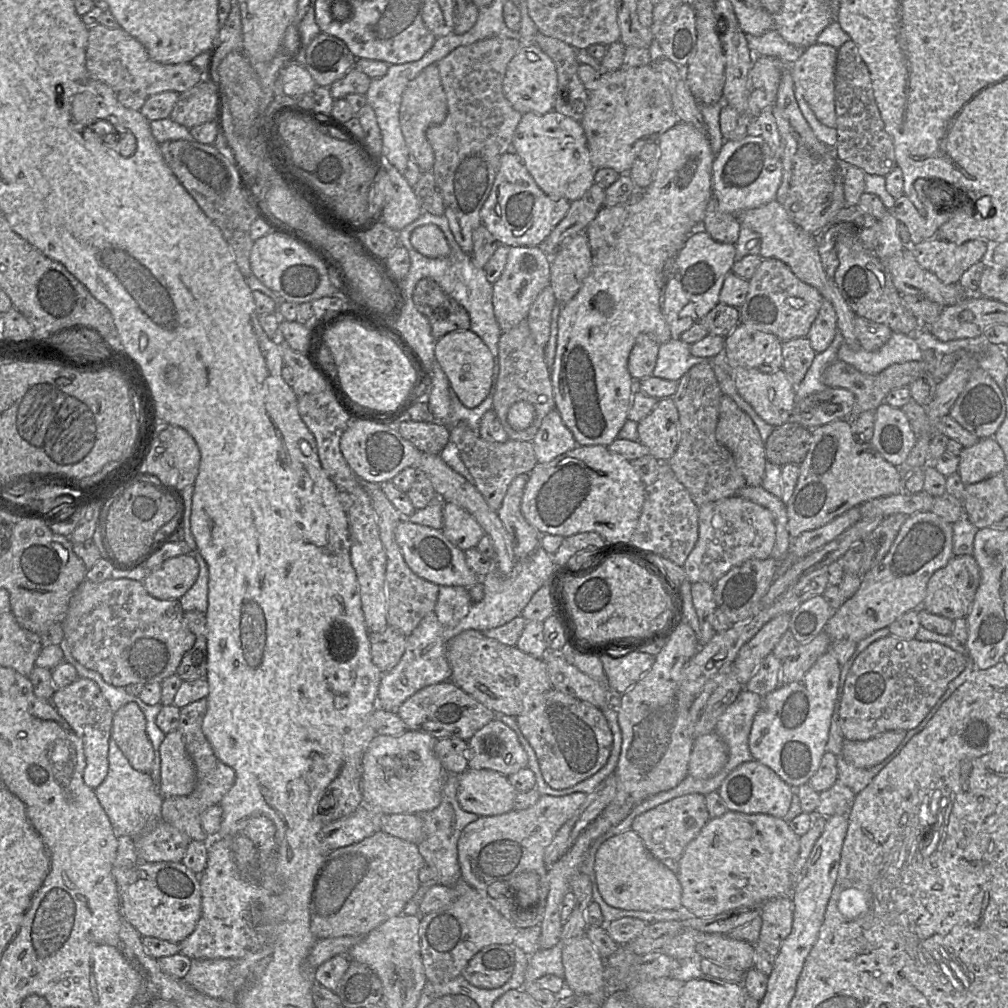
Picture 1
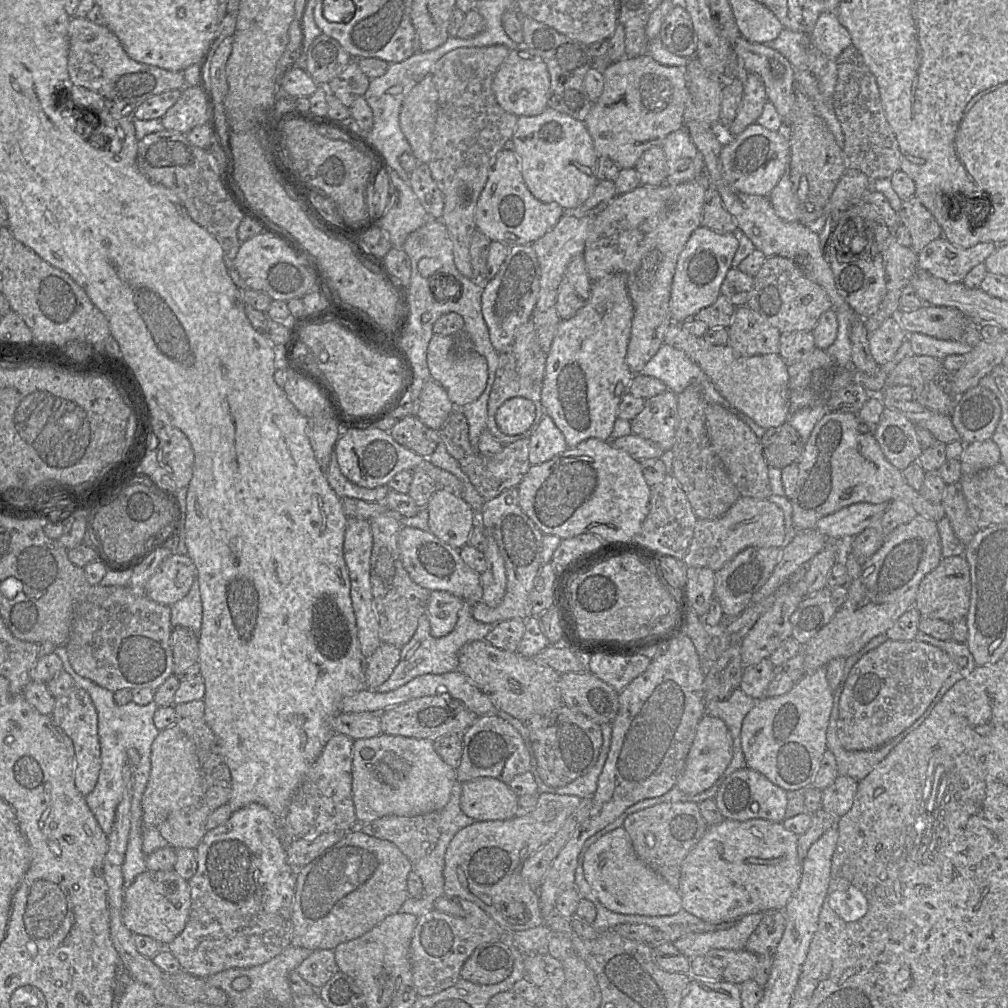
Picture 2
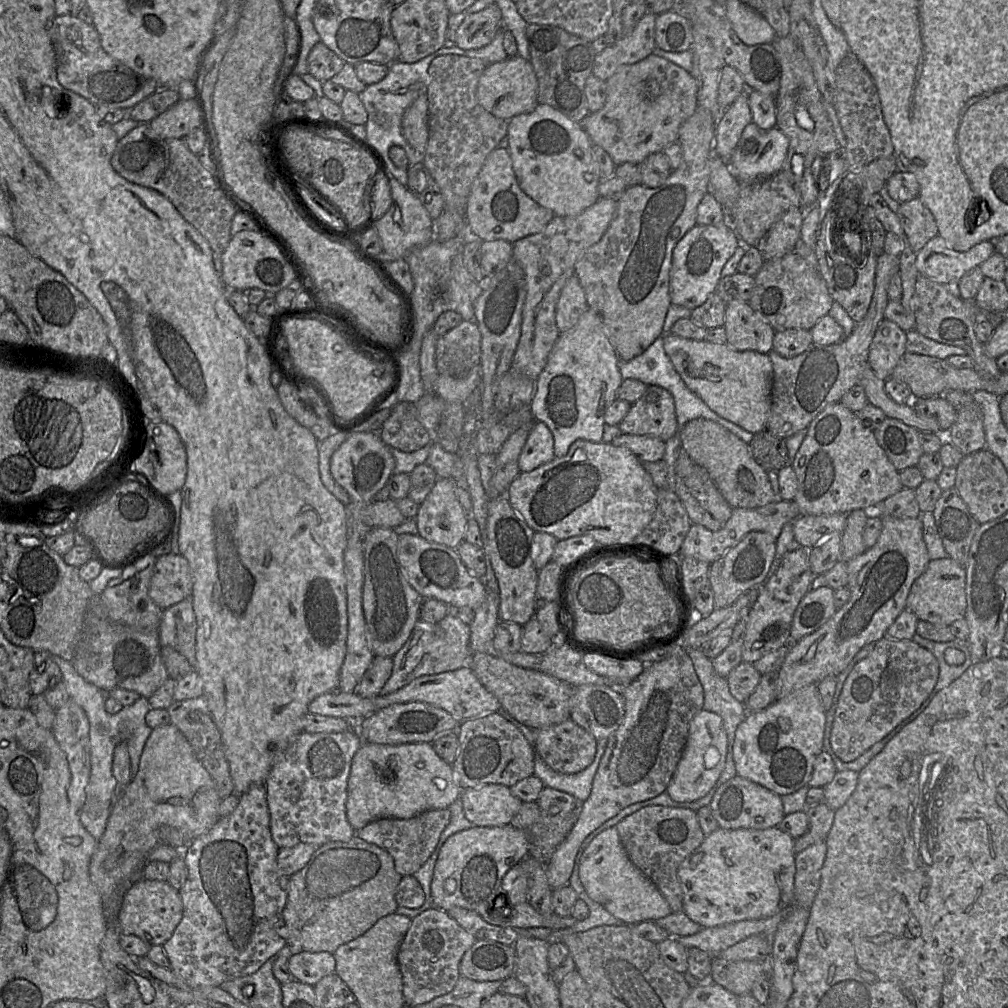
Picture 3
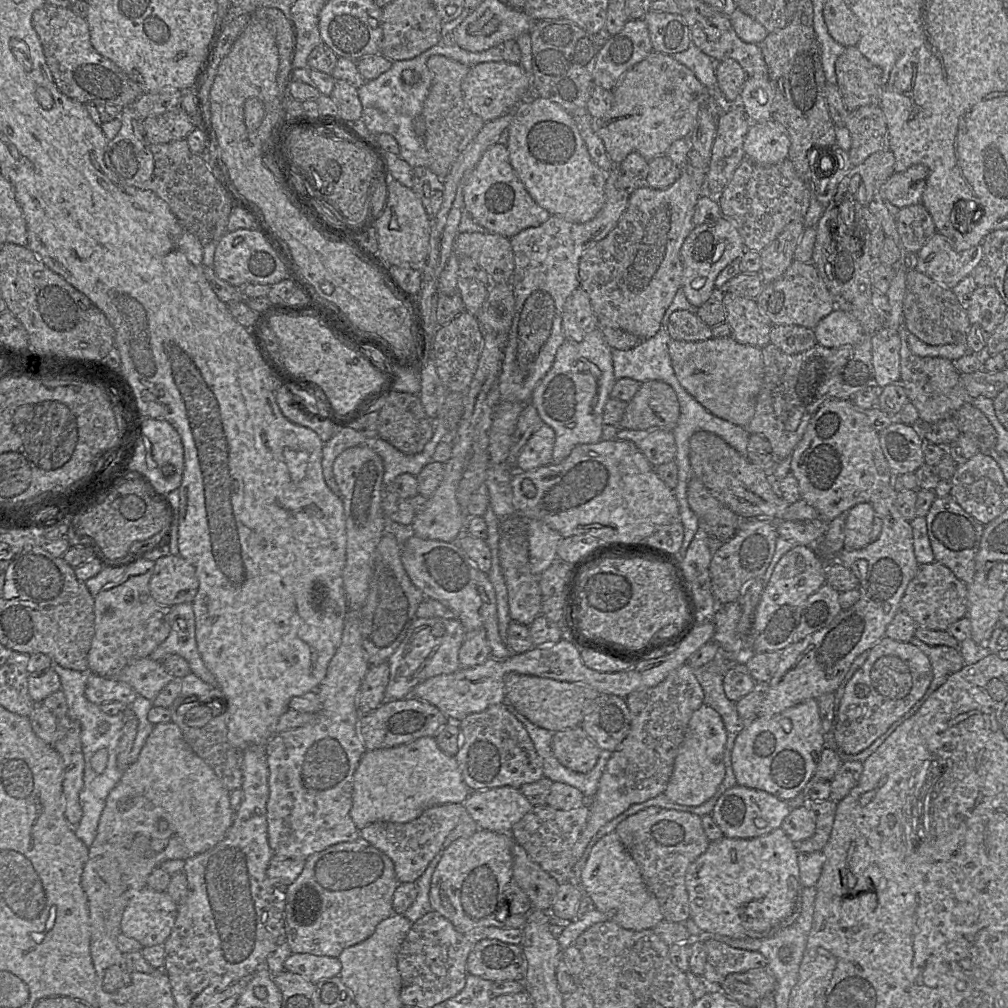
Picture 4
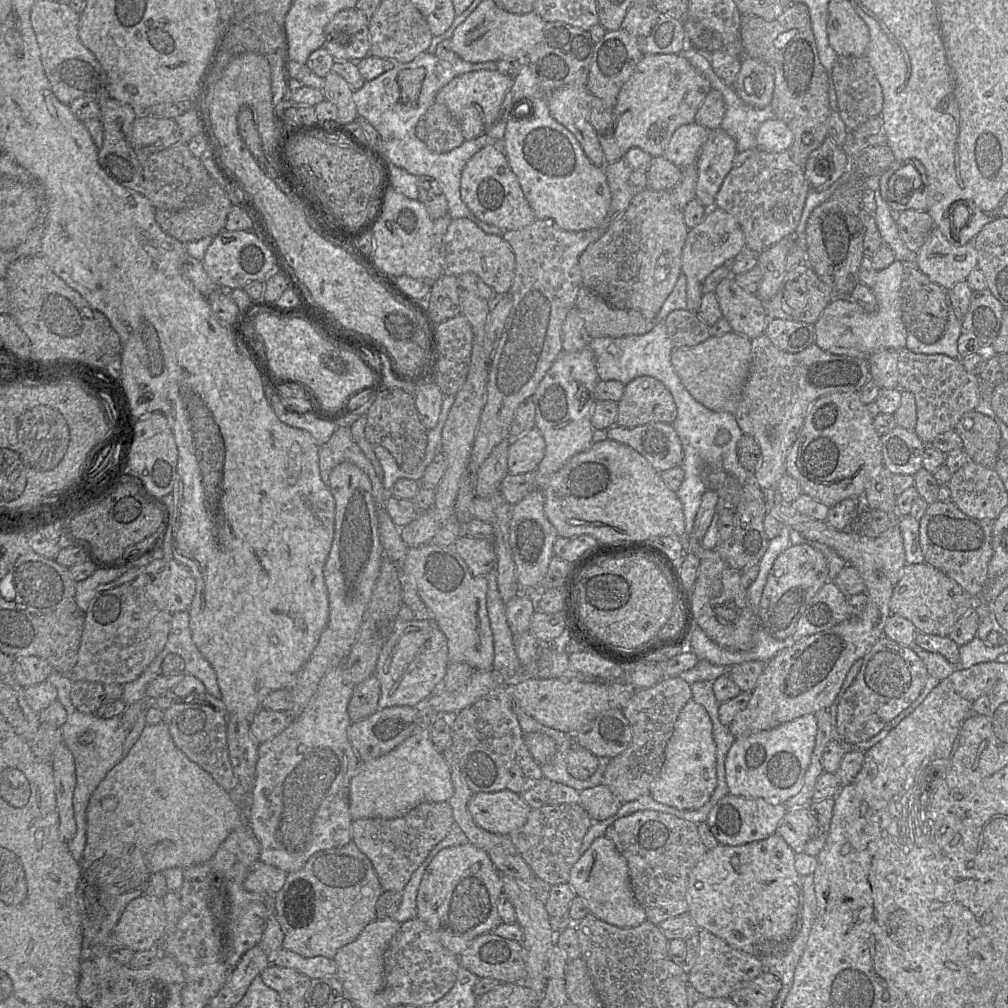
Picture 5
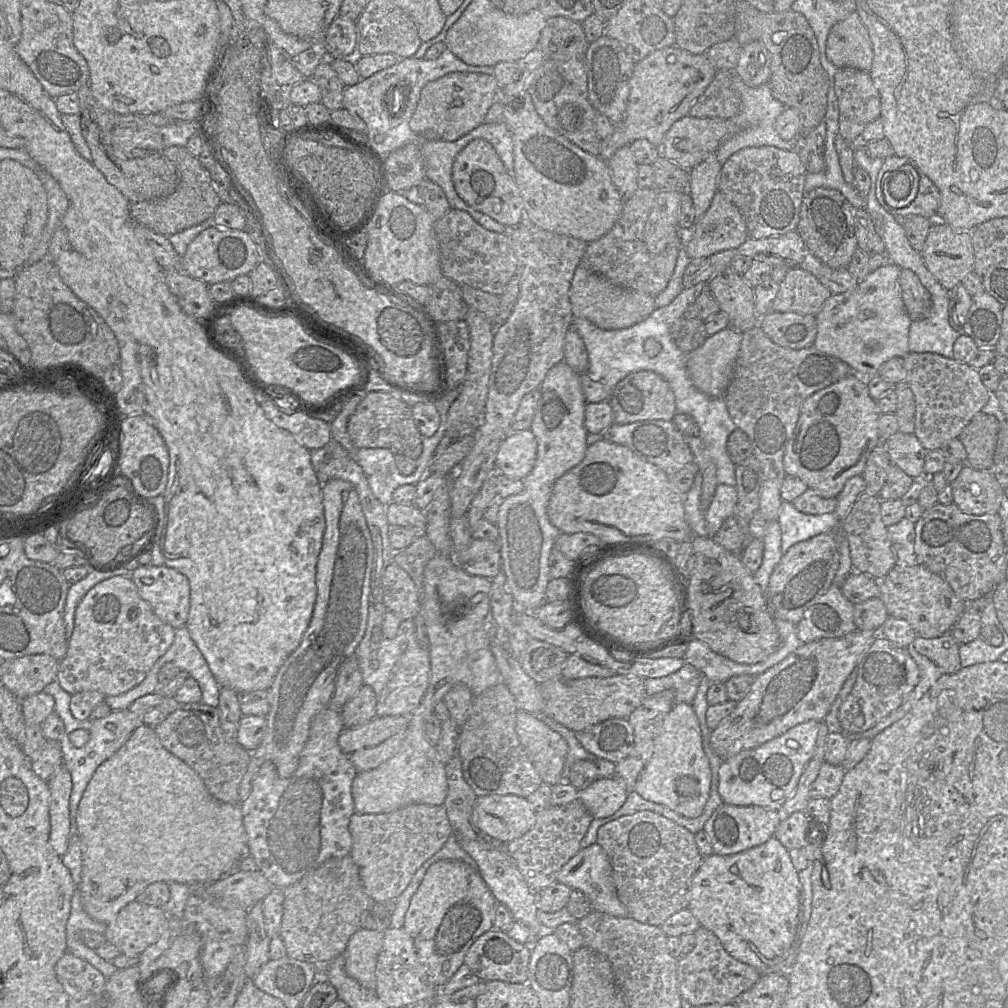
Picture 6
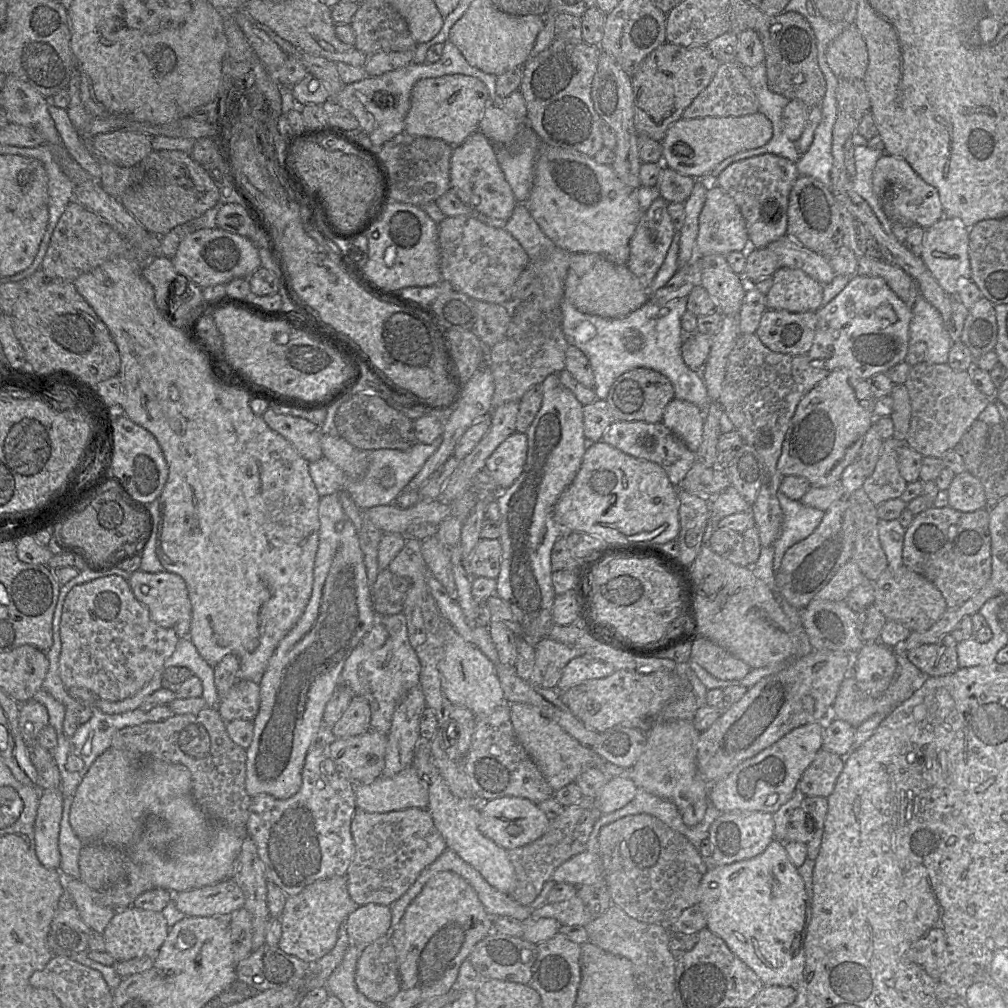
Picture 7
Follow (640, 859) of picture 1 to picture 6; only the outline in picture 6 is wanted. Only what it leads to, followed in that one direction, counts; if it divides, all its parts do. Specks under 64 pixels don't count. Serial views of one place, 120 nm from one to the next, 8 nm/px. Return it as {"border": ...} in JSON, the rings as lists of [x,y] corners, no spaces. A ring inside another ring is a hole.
{"border":[[[596,842],[580,849],[557,873],[556,882],[581,891],[591,902],[592,909],[615,917],[628,917],[626,907],[617,897],[607,854]]]}

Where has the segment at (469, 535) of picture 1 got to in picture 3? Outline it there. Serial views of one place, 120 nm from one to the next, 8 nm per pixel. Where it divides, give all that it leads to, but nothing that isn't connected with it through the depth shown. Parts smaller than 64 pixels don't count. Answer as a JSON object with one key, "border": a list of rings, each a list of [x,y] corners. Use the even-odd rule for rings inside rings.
{"border":[[[439,478],[415,517],[418,535],[429,542],[457,548],[465,540],[469,515],[456,495],[457,483]]]}

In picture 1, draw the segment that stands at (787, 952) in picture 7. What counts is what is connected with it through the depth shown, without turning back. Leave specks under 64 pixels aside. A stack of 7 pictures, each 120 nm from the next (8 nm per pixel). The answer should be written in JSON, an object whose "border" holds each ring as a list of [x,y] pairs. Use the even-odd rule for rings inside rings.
{"border":[[[727,810],[720,817],[710,818],[700,833],[686,846],[679,862],[679,869],[676,875],[682,888],[681,909],[688,917],[707,918],[740,907],[761,906],[777,897],[790,896],[792,892],[792,870],[799,853],[799,837],[782,818],[767,814],[745,814]]]}

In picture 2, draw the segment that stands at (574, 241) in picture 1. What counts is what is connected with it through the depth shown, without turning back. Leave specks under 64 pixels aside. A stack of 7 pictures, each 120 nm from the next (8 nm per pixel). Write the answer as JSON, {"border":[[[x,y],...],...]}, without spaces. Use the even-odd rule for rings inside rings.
{"border":[[[583,254],[568,264],[558,288],[556,310],[561,320],[572,317],[588,301],[592,281]]]}

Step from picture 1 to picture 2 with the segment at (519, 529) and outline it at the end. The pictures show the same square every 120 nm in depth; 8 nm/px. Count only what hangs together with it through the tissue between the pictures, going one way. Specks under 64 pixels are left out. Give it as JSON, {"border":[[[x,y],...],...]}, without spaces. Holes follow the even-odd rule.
{"border":[[[517,486],[506,489],[495,498],[485,501],[477,515],[478,523],[486,531],[486,537],[491,536],[498,545],[505,563],[507,585],[506,592],[498,606],[490,607],[483,602],[477,602],[472,608],[472,615],[477,621],[488,624],[497,624],[510,619],[526,620],[531,616],[530,594],[543,566],[542,540],[544,534],[521,509]]]}

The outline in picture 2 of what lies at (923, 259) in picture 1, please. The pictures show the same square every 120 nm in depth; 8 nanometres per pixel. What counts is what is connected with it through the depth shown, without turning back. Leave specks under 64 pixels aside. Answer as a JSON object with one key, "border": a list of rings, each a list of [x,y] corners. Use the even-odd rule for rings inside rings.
{"border":[[[941,236],[917,254],[917,266],[920,271],[926,271],[947,283],[962,282],[967,273],[984,263],[997,246],[993,242],[983,242],[970,248],[959,248]]]}

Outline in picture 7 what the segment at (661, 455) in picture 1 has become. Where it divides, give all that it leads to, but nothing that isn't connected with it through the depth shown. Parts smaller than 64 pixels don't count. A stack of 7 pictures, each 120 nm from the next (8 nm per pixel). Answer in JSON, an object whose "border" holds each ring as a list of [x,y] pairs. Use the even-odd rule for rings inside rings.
{"border":[[[635,368],[624,372],[615,379],[605,399],[616,421],[661,422],[663,411],[674,399],[674,387],[671,381],[656,370]]]}

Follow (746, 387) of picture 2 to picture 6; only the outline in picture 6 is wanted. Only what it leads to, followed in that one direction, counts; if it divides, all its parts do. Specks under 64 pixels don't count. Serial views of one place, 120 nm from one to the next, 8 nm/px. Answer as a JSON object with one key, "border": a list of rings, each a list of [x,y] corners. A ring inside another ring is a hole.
{"border":[[[728,327],[706,340],[687,354],[686,368],[693,385],[711,398],[723,398],[733,376],[734,364],[740,349],[742,333]]]}

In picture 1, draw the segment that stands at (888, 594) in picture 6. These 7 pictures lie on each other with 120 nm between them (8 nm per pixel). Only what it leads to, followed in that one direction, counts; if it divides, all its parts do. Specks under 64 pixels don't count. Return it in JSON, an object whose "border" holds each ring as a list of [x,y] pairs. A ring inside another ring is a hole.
{"border":[[[953,555],[928,579],[921,601],[922,610],[949,621],[964,618],[969,611],[979,584],[979,571],[972,555]]]}

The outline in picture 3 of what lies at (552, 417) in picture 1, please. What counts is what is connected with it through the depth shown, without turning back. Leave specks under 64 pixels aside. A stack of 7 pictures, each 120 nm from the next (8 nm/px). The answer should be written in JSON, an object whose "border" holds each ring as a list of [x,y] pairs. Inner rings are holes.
{"border":[[[534,421],[527,441],[519,457],[521,472],[530,472],[555,458],[554,436],[541,421]]]}

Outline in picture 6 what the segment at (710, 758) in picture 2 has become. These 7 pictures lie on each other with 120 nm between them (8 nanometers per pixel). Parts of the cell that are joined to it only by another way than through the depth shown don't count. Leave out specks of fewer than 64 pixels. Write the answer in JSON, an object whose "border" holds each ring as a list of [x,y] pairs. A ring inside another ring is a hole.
{"border":[[[676,703],[663,719],[654,740],[652,756],[640,773],[633,791],[644,800],[663,805],[685,818],[696,818],[703,812],[710,796],[711,782],[711,768],[692,703]]]}

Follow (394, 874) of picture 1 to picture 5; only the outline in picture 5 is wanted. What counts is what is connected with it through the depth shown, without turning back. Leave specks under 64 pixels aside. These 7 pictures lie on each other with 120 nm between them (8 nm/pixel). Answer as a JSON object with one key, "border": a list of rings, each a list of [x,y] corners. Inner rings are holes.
{"border":[[[350,842],[344,846],[331,848],[323,851],[319,851],[313,854],[307,862],[299,870],[288,873],[285,883],[281,890],[274,895],[274,914],[281,926],[284,933],[283,947],[290,951],[293,951],[303,957],[311,958],[316,956],[324,956],[329,959],[334,959],[334,956],[340,948],[353,942],[360,935],[362,930],[371,922],[376,920],[375,905],[377,899],[382,894],[383,889],[378,880],[377,874],[373,868],[371,861],[363,854],[357,846]]]}

